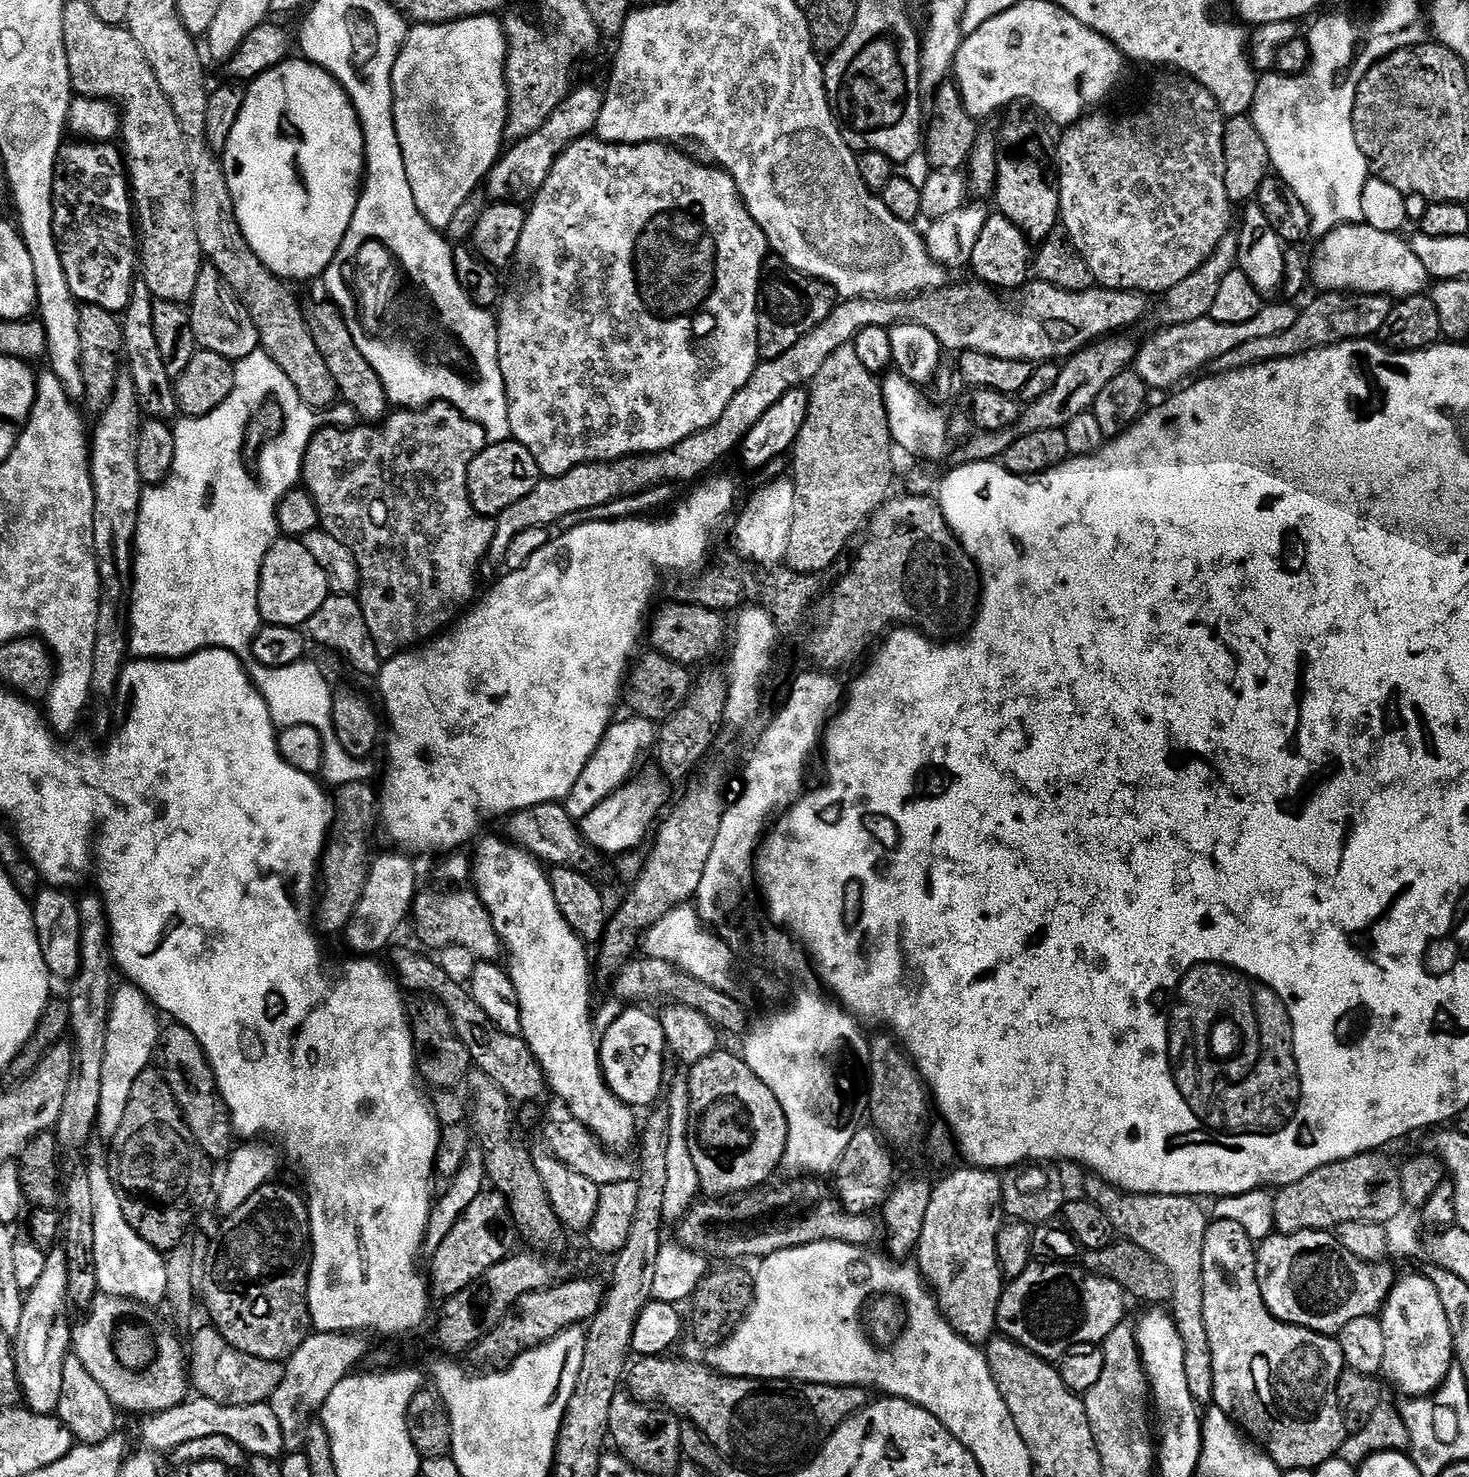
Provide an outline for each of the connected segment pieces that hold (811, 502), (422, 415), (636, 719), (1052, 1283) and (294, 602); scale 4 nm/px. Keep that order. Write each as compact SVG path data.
M843 344L810 382L806 422L790 453L796 506L786 532L787 566L796 572L824 572L845 555L856 531L889 499L892 452L881 381L862 366L852 344Z
M438 403L415 410L396 410L383 421L382 426L359 427L324 428L321 432L319 429L308 443L308 452L304 456L302 484L312 496L313 502L320 512L323 530L355 553L363 584L358 599L364 610L364 617L370 626L376 647L380 649L381 653L395 654L401 650L411 649L429 638L443 633L473 603L472 595L476 592L476 575L480 572L480 563L483 560L485 562L489 555L492 539L495 538L497 521L487 516L481 516L472 504L472 499L468 497L468 471L470 462L474 462L474 458L478 458L478 454L482 454L482 450L488 447L490 441L482 425L466 418L453 404Z
M632 716L628 720L616 723L609 725L603 739L600 740L598 750L592 755L578 782L574 784L571 794L563 801L564 808L573 821L583 821L602 801L621 791L629 783L628 776L633 772L642 752L657 745L657 723L639 716Z
M1032 1262L1005 1287L996 1323L1008 1339L1052 1362L1069 1350L1103 1345L1108 1335L1125 1323L1124 1300L1125 1291L1114 1281L1089 1275L1080 1266L1068 1262Z
M280 538L266 554L260 575L260 618L265 625L277 624L287 628L307 625L330 595L330 576L315 561L314 555L300 538Z

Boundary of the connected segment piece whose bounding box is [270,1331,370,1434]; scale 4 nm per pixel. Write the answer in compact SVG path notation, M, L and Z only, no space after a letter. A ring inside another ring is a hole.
M318 1332L308 1334L284 1364L284 1377L271 1398L272 1409L280 1423L281 1433L296 1432L305 1427L324 1407L330 1390L357 1371L356 1363L367 1357L370 1348L364 1345L365 1337L347 1332Z

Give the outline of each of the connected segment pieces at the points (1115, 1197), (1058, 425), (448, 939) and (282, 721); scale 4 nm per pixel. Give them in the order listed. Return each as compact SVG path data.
M1088 1174L1085 1178L1084 1192L1087 1201L1106 1214L1112 1227L1125 1241L1132 1241L1138 1245L1169 1271L1170 1278L1173 1279L1170 1308L1173 1313L1178 1314L1179 1323L1184 1325L1180 1328L1180 1334L1185 1346L1187 1385L1190 1386L1190 1394L1197 1402L1211 1401L1214 1370L1210 1342L1204 1329L1204 1279L1202 1278L1202 1246L1210 1216L1200 1209L1201 1201L1190 1196L1125 1192L1124 1189L1115 1188L1111 1182L1095 1174Z
M1111 336L1095 341L1087 348L1080 349L1075 356L1069 357L1051 389L1037 395L1038 398L1030 406L1025 409L1023 407L1011 426L997 432L981 431L971 435L963 443L965 446L957 450L956 462L961 464L999 459L1018 438L1044 431L1061 431L1077 417L1085 415L1093 407L1106 384L1133 365L1138 346L1136 342L1124 338L1126 337Z
M475 891L424 892L415 898L414 918L416 932L425 949L441 950L448 947L465 947L480 962L496 962L502 956L500 936L494 930L494 922L484 903Z
M305 658L285 668L260 668L254 683L260 689L272 715L272 723L281 729L290 726L314 726L322 734L333 731L332 698L334 688L328 685L324 672Z

